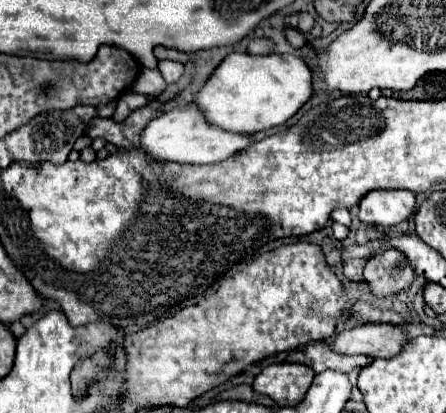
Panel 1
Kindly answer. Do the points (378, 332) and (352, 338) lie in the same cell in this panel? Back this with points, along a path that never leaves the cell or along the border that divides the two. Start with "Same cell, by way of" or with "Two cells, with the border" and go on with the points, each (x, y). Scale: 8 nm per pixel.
Same cell, by way of (365, 335)

